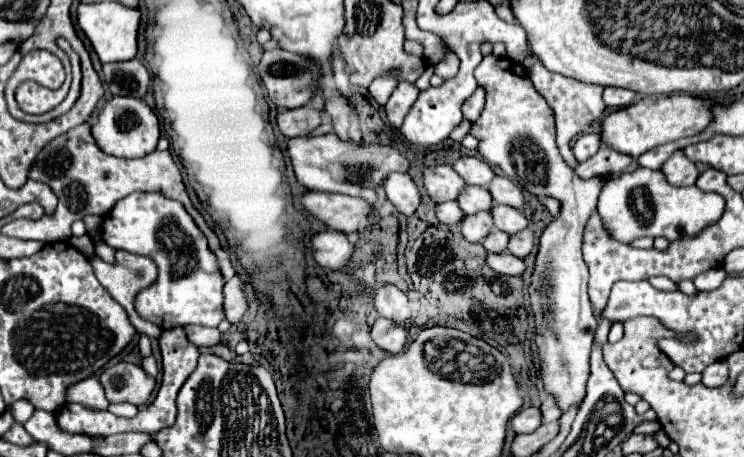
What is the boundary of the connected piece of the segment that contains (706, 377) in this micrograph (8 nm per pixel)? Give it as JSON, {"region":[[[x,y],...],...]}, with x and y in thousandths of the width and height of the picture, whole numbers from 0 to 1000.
{"region":[[[962,790],[944,816],[944,838],[949,847],[970,847],[978,834],[978,790]]]}

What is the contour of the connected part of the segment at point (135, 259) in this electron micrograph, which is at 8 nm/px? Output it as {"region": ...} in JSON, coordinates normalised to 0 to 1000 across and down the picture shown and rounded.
{"region":[[[156,549],[153,575],[137,571],[137,567],[129,562],[129,558],[121,567],[121,575],[124,575],[124,589],[129,608],[142,628],[142,637],[151,646],[151,654],[156,654],[156,659],[169,676],[169,685],[172,685],[172,694],[175,694],[175,707],[183,716],[183,724],[196,729],[199,737],[212,737],[212,733],[215,733],[215,720],[210,720],[210,711],[196,707],[194,698],[188,698],[185,685],[180,681],[180,650],[183,650],[183,641],[185,641],[188,632],[204,624],[211,611],[212,589],[211,582],[204,575],[204,567],[169,554],[169,549]]]}

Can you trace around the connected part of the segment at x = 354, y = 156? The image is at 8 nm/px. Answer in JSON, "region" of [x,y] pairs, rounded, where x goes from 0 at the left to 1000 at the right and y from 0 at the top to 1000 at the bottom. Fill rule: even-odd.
{"region":[[[449,291],[430,300],[398,300],[387,309],[387,339],[392,352],[392,370],[398,396],[406,400],[417,418],[444,418],[481,431],[487,422],[487,405],[505,414],[505,405],[524,374],[546,374],[548,348],[519,317],[476,317],[457,309]]]}

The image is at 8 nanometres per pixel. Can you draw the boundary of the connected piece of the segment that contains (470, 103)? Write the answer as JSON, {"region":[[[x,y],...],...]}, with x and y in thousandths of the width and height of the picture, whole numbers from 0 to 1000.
{"region":[[[642,190],[642,195],[637,199],[637,208],[621,230],[621,252],[624,252],[624,260],[640,265],[640,260],[645,256],[645,247],[648,247],[648,234],[651,234],[651,199]]]}

